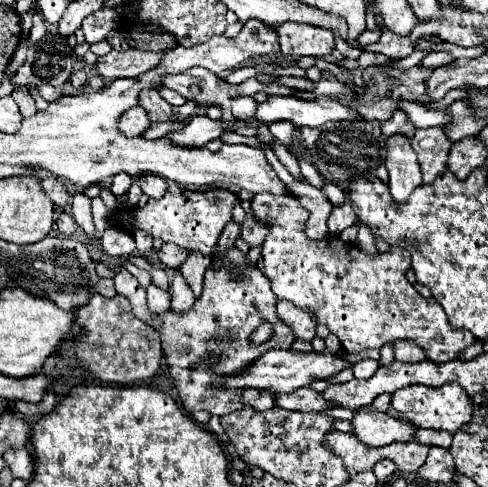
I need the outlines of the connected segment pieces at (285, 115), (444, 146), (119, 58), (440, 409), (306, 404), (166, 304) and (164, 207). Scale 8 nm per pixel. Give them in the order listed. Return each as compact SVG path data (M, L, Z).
M270 96L270 100L258 106L256 118L264 124L276 120L288 120L296 128L300 126L322 126L336 120L362 120L358 112L344 106L334 98L316 98L316 100L298 100L294 96Z
M442 128L416 130L412 138L412 148L418 154L424 184L432 184L438 176L446 172L446 158L448 158L450 146L452 142L444 136Z
M112 50L108 56L102 56L94 62L94 74L102 76L106 82L114 82L116 78L136 78L148 68L156 66L160 60L160 52L146 52L146 50L128 50L116 52Z
M444 384L440 388L430 386L406 386L392 394L392 406L402 414L404 420L412 422L420 428L432 428L432 430L446 430L454 434L472 418L472 400L458 384Z
M300 388L290 394L280 394L274 398L274 404L284 410L326 410L328 402L310 388Z
M150 284L150 286L146 288L146 292L148 292L148 308L150 308L150 312L152 312L154 316L158 316L160 312L166 312L166 310L170 308L170 294L168 294L168 292L160 290L160 288L154 286L154 284Z
M170 184L168 186L168 192L160 198L160 200L154 200L150 198L148 204L144 208L122 208L122 210L116 210L114 214L110 214L110 222L120 228L122 232L126 234L134 234L136 230L144 230L148 232L152 238L162 238L164 242L172 242L172 244L178 244L182 248L188 248L188 250L196 250L204 256L210 256L224 226L232 220L232 210L238 202L238 196L230 190L224 190L224 188L214 188L214 190L206 190L206 192L190 192L190 190L184 190L180 188L178 184Z

